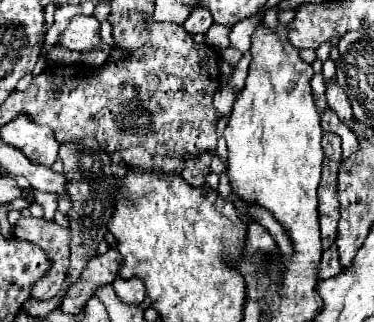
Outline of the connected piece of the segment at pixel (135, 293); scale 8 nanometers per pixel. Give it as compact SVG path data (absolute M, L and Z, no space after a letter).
M117 276L113 280L113 288L115 288L115 294L121 302L127 302L127 304L141 304L143 298L145 298L145 286L139 278L131 278L131 280L123 280L121 276Z

